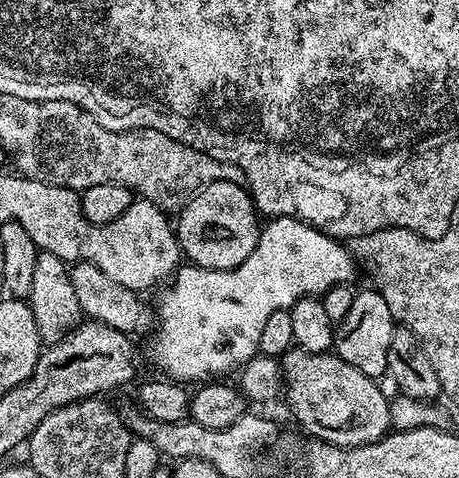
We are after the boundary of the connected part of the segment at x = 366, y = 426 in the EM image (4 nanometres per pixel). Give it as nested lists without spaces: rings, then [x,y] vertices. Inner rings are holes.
[[[292,348],[280,358],[281,376],[283,378],[283,401],[289,404],[293,417],[309,432],[310,438],[323,441],[327,445],[338,445],[344,449],[359,447],[367,443],[382,440],[390,432],[389,419],[390,398],[380,389],[378,382],[372,377],[363,375],[363,371],[355,371],[351,363],[343,363],[332,352],[308,353],[299,348]]]

